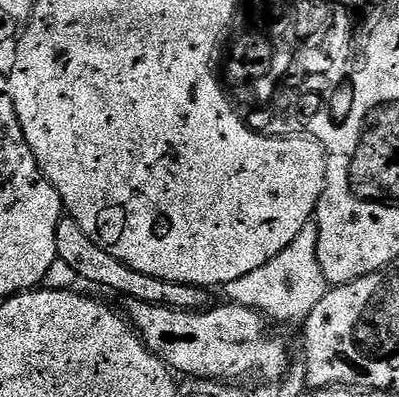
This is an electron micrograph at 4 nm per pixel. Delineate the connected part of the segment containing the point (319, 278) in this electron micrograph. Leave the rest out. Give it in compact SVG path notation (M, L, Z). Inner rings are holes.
M311 222L296 234L296 238L272 262L264 262L260 270L252 270L252 274L244 274L244 278L236 278L236 282L223 284L220 292L229 303L250 308L266 317L267 321L278 324L301 325L316 310L320 298L328 291L324 278L324 270L320 270L318 257L318 225Z

